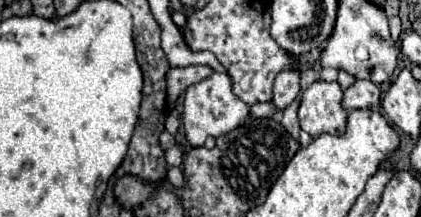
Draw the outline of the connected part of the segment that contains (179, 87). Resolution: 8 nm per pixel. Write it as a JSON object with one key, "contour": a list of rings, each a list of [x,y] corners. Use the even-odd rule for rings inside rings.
{"contour":[[[186,66],[186,68],[172,68],[166,76],[168,82],[168,106],[172,108],[176,98],[192,84],[202,82],[204,78],[208,78],[214,70],[210,66]]]}

